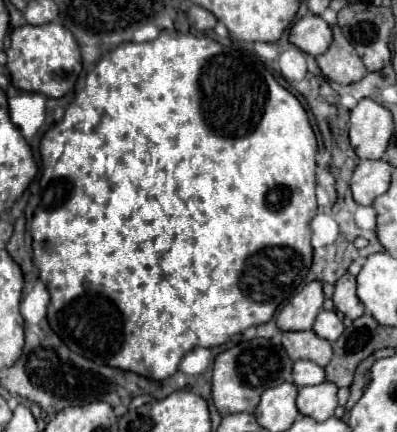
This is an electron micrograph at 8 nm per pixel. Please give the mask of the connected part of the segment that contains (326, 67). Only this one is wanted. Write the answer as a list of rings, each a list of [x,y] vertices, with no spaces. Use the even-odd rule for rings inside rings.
[[[333,25],[331,29],[333,29],[333,43],[323,55],[317,57],[319,69],[327,79],[341,85],[361,81],[367,75],[365,65],[361,63],[359,55],[355,55],[351,43],[347,43],[345,35],[341,33],[341,27]]]

